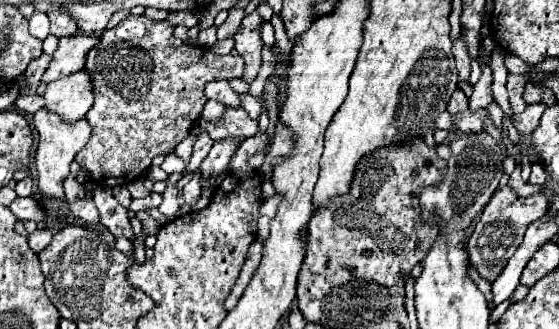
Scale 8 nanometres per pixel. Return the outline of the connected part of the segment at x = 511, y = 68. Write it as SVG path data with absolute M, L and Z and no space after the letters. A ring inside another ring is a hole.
M506 54L506 60L504 60L504 64L506 64L506 68L508 68L508 72L510 74L526 74L526 72L530 72L532 70L532 66L530 64L526 64L526 62L522 62L518 56L514 56L514 54Z

